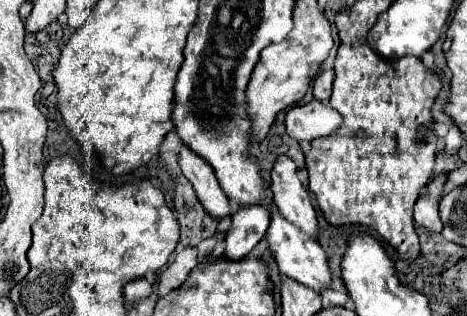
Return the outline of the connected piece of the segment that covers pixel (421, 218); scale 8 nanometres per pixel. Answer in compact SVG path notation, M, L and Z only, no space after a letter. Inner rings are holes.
M441 173L435 179L433 187L417 199L415 209L413 209L413 219L415 219L417 225L423 225L431 231L441 231L443 229L443 223L437 223L437 205L439 205L439 195L441 195L441 189L445 185L445 179L447 179L447 175Z

